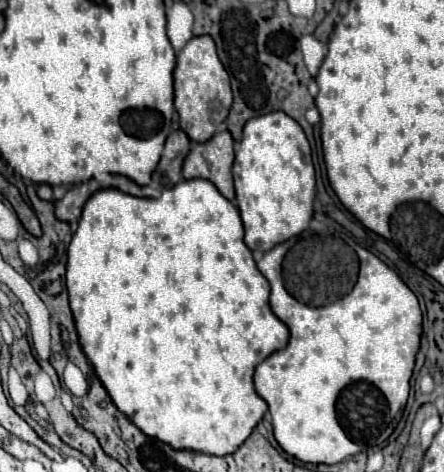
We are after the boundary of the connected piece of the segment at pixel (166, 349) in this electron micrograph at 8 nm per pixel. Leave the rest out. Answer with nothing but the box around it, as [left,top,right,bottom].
[68,179,290,455]

